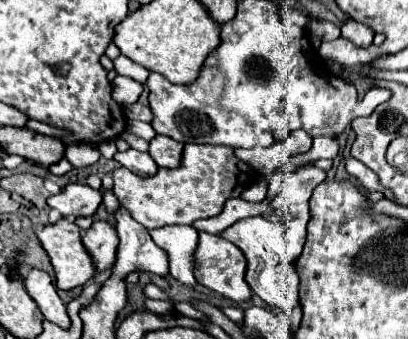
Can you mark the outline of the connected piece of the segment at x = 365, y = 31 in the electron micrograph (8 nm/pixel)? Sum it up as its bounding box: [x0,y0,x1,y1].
[340,18,374,48]

